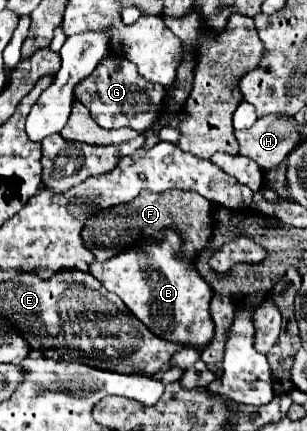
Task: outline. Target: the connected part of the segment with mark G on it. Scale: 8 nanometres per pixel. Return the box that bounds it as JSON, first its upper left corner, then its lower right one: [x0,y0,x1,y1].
[73,54,157,132]

